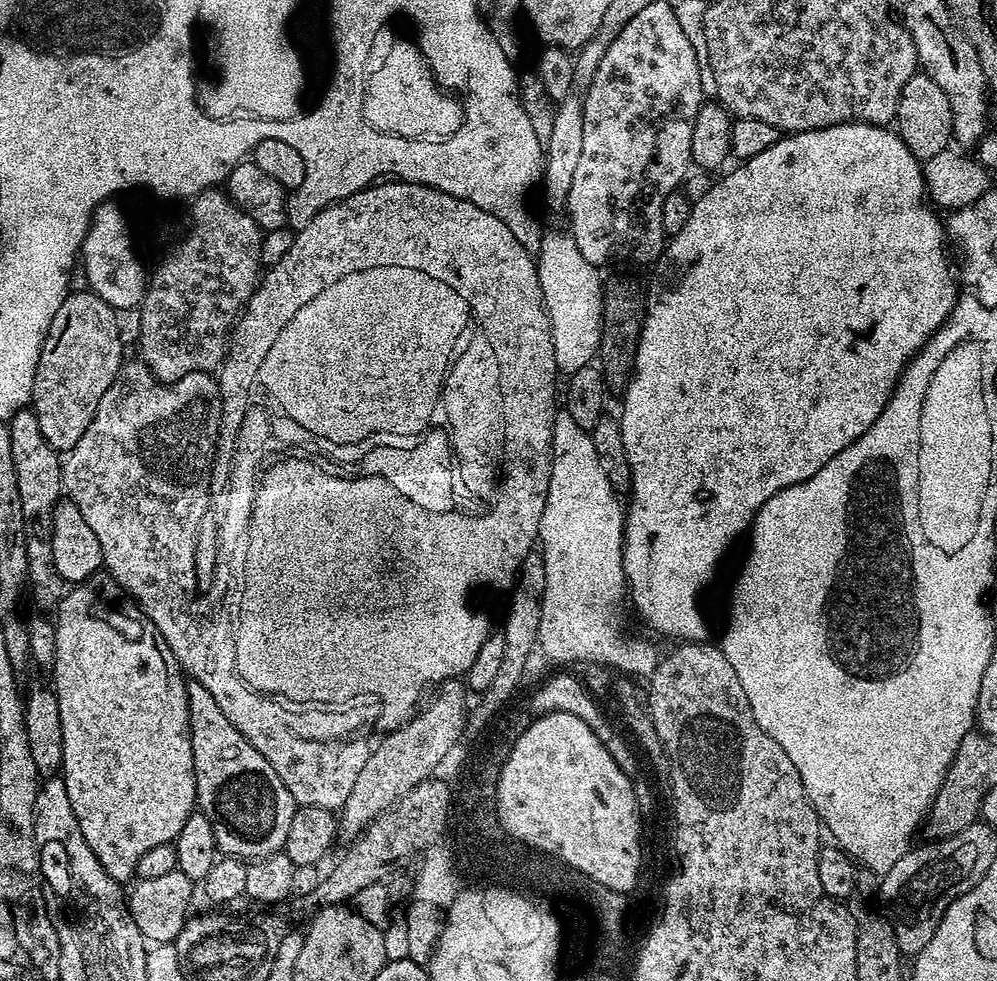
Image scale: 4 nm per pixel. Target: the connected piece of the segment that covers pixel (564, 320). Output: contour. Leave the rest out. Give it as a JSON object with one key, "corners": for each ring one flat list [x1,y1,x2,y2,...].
{"corners":[[545,231,540,238,540,249,536,260,538,282,542,286,544,309,550,322,552,341,554,342,554,362,561,373,571,374,579,368,589,367,597,359,600,350,600,324,604,309,604,289,602,276,599,276,597,265,586,262,582,258,582,250,574,242,574,238,567,231]]}

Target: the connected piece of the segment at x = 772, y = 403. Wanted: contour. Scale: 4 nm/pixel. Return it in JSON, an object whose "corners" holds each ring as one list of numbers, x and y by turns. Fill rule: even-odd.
{"corners":[[849,122,826,126,825,128,815,128,809,132,793,132,774,142,772,146,764,149,760,154,756,154,754,157,750,157,748,160,736,165,738,166,733,172,725,171,723,173,725,176,717,184,710,185,700,197,695,197,692,200,690,219,686,221,686,226,682,226,682,230,678,230,678,234,670,237,664,245,660,259,655,261,656,277,652,280,652,288,650,284,646,292,646,311,644,313,644,325,640,331,638,350,636,351,636,365,632,371,632,377,628,380,628,386,622,393,624,409,618,412,618,419,622,426,622,442,626,446,626,458,632,471,630,481,632,501,629,504,627,501,624,518,624,579,626,581,626,592,630,600,632,596,632,604,636,607,637,614,654,631,661,632,664,636,673,636,676,642,704,642,709,639,708,624,704,621,703,614,700,613,700,591,711,582,712,571,719,566,720,559,728,552,728,547,743,532,745,535,751,529,758,510,762,510,764,503,770,498,774,498,774,494,778,494,778,490,782,490,786,486,794,486,798,482,806,482,806,478,818,474,818,470,822,470,822,466,826,466,826,462,830,462,830,458,834,458,839,452,846,450,846,446,850,446,862,434,866,434,866,430,875,422,878,414,882,414,882,410,888,405,888,400,892,397,897,382,900,381,900,373,908,367,908,361,944,325,944,319,952,313,952,307,954,307,958,299,958,291,956,292,955,286,951,284,952,278,948,275,948,260,944,257,946,228,942,220,935,216,937,213,933,211,929,201,926,199,924,169,921,161,916,160,914,154,910,154,906,142,902,142,902,138,891,127]]}

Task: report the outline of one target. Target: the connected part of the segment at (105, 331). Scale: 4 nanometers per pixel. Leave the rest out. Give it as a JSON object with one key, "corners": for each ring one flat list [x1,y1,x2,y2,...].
{"corners":[[91,290,83,291,73,291,62,302,62,306,58,306,58,314,54,314,54,322,50,322,50,330,40,351,38,370,34,374,32,387,30,407,38,418,42,438,46,438,53,450,61,454,67,454,74,446,78,446,78,438,86,434,98,410,98,402,102,402,102,394,110,390,121,366,116,360,116,343,122,339,120,324,116,321,117,309,102,302,102,298,98,298]]}

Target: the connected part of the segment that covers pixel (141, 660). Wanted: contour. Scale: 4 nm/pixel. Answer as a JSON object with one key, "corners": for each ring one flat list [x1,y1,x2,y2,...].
{"corners":[[97,574,86,578,81,584,71,585,65,591,64,601,55,609,56,626,56,660,50,669,51,687,58,698,58,714,62,718,62,754,64,763,62,775,66,782,66,794,70,798,70,806,74,806,74,818,78,818,78,826,82,830,82,838,86,838,86,846,94,852,94,858,106,870,106,874,117,882,131,881,136,875,138,858,146,854,146,850,154,850,154,846,171,844,177,834,186,826,186,818,190,818,196,802,196,775,194,774,194,754,190,746,190,730,188,729,188,680,182,671,178,658,174,658,174,650,166,646,166,638,156,632,154,622,146,618,136,601,124,591,124,587,107,574]]}

